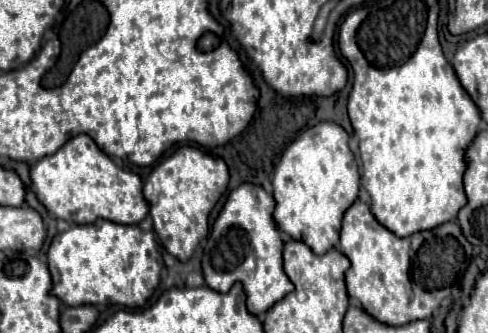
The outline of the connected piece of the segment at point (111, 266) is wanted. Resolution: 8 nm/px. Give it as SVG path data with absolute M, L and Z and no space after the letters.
M97 220L89 226L73 226L71 230L57 234L49 248L49 270L53 276L53 294L69 306L79 304L123 304L129 308L143 306L161 278L161 252L155 234L143 232L137 226L121 226L109 220Z

